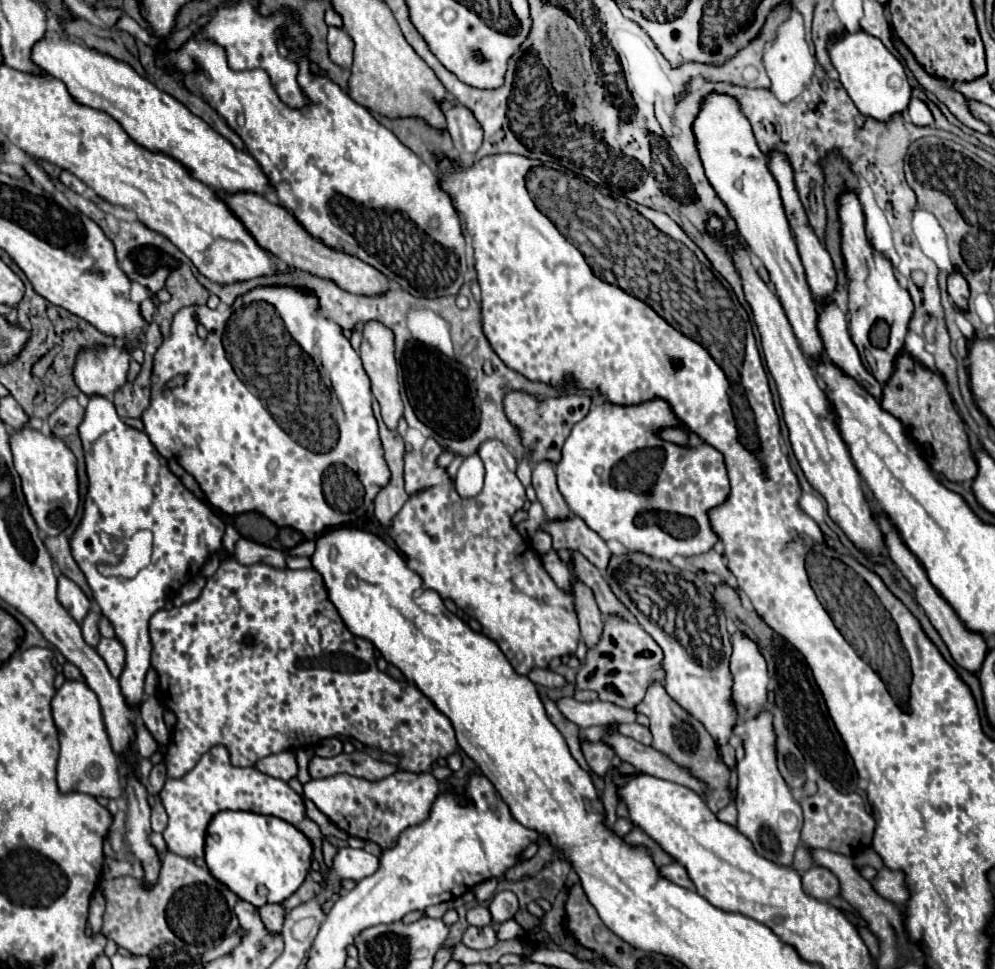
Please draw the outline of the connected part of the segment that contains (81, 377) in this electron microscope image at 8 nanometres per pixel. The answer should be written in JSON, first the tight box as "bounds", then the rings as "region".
{"bounds":[74,344,130,396],"region":[[[116,344],[82,348],[74,364],[76,386],[86,396],[108,396],[126,384],[128,364],[130,352],[124,352],[124,348]]]}

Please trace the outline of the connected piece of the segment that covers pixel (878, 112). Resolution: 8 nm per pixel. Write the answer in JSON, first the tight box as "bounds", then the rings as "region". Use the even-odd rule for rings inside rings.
{"bounds":[828,30,910,122],"region":[[[864,30],[844,32],[844,36],[828,38],[828,54],[832,66],[840,74],[842,86],[862,114],[886,122],[894,114],[904,112],[908,108],[910,84],[904,66],[894,54],[886,50],[886,46],[878,38],[866,34]]]}

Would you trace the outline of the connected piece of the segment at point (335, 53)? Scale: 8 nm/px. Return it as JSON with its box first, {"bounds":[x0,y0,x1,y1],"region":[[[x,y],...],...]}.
{"bounds":[328,28,354,68],"region":[[[330,28],[328,46],[330,46],[330,58],[338,66],[342,66],[342,68],[352,66],[354,44],[352,44],[352,38],[348,36],[348,32],[344,32],[344,28]]]}

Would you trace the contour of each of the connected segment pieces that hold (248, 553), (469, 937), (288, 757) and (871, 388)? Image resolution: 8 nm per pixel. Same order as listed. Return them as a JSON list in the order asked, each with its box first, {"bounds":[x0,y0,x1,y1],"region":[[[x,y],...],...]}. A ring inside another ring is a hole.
[{"bounds":[234,538,286,568],"region":[[[240,538],[240,540],[236,542],[236,546],[234,546],[234,556],[238,556],[238,562],[240,562],[240,564],[246,564],[246,566],[264,562],[264,564],[270,564],[270,566],[274,566],[274,568],[286,568],[282,550],[276,550],[276,548],[258,544],[258,542],[248,540],[248,538]]]},{"bounds":[462,926,498,950],"region":[[[468,926],[466,932],[462,934],[462,942],[468,948],[474,950],[482,950],[482,948],[490,948],[498,942],[496,938],[496,930],[492,926],[484,926],[484,928],[476,928],[476,926]]]},{"bounds":[254,750,298,782],"region":[[[284,750],[284,752],[272,754],[272,756],[260,758],[260,760],[254,764],[254,768],[260,770],[262,774],[268,774],[268,776],[272,776],[272,778],[278,778],[278,780],[288,782],[288,780],[294,778],[296,772],[298,772],[296,754],[294,754],[292,750]]]},{"bounds":[818,302,882,400],"region":[[[830,302],[828,306],[818,306],[818,328],[826,358],[832,360],[832,364],[836,364],[846,376],[852,376],[868,394],[880,400],[882,384],[864,368],[862,358],[850,340],[844,314],[834,302]]]}]

